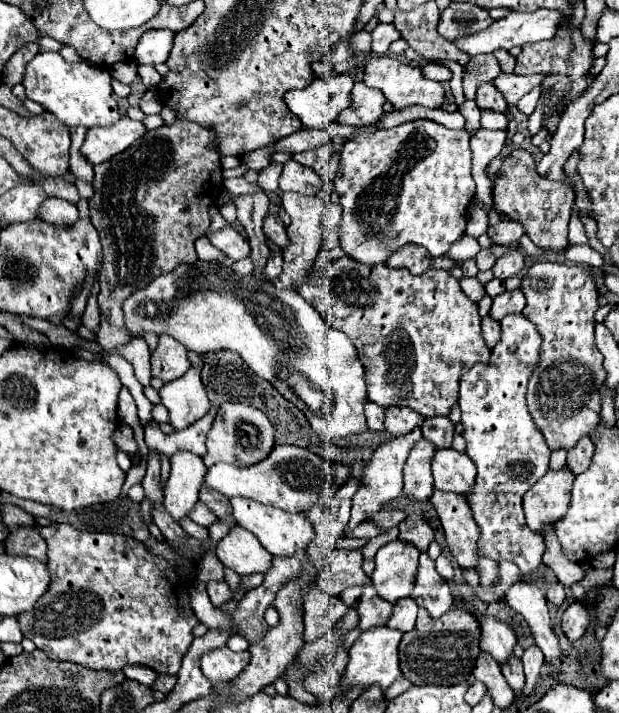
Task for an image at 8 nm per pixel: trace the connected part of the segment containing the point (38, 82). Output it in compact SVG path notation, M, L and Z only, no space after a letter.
M39 52L31 62L27 62L21 84L25 86L29 100L39 102L67 126L93 128L115 124L121 118L117 102L111 98L111 74L85 60L69 64L57 52Z

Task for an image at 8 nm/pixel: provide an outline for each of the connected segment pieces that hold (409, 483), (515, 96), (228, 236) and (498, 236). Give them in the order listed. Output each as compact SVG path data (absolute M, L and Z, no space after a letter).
M421 438L413 446L413 450L405 462L403 492L419 502L429 500L429 496L433 494L433 476L431 476L433 452L435 452L435 444L429 444L429 440Z
M499 74L493 84L495 88L505 96L509 106L515 106L515 102L525 96L531 88L539 86L545 79L545 74L533 74L533 76L517 76L517 74Z
M227 226L225 230L213 232L211 234L211 244L215 248L219 248L225 256L229 256L233 262L249 256L249 242L231 226Z
M507 218L507 222L501 222L499 228L491 226L487 230L487 234L493 240L493 244L511 244L511 242L517 242L523 236L523 232L525 232L523 226L513 222L513 220L509 220L509 218Z

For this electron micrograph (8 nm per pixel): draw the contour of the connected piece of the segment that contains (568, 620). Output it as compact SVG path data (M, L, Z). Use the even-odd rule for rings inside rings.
M575 602L571 604L565 612L563 612L563 620L561 620L561 630L565 632L565 636L571 642L577 642L583 634L585 628L589 626L589 606Z

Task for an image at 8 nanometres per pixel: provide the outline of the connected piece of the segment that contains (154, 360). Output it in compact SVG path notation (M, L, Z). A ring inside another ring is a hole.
M163 334L159 338L159 346L151 354L151 374L163 382L177 380L191 368L187 358L187 348L175 338Z

